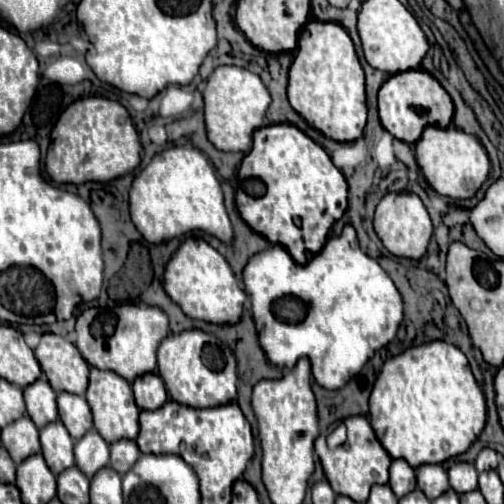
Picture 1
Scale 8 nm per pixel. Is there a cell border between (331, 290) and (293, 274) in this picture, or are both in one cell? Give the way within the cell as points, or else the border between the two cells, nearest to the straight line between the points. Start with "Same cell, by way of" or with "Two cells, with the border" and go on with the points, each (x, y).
Same cell, by way of (323, 298)

